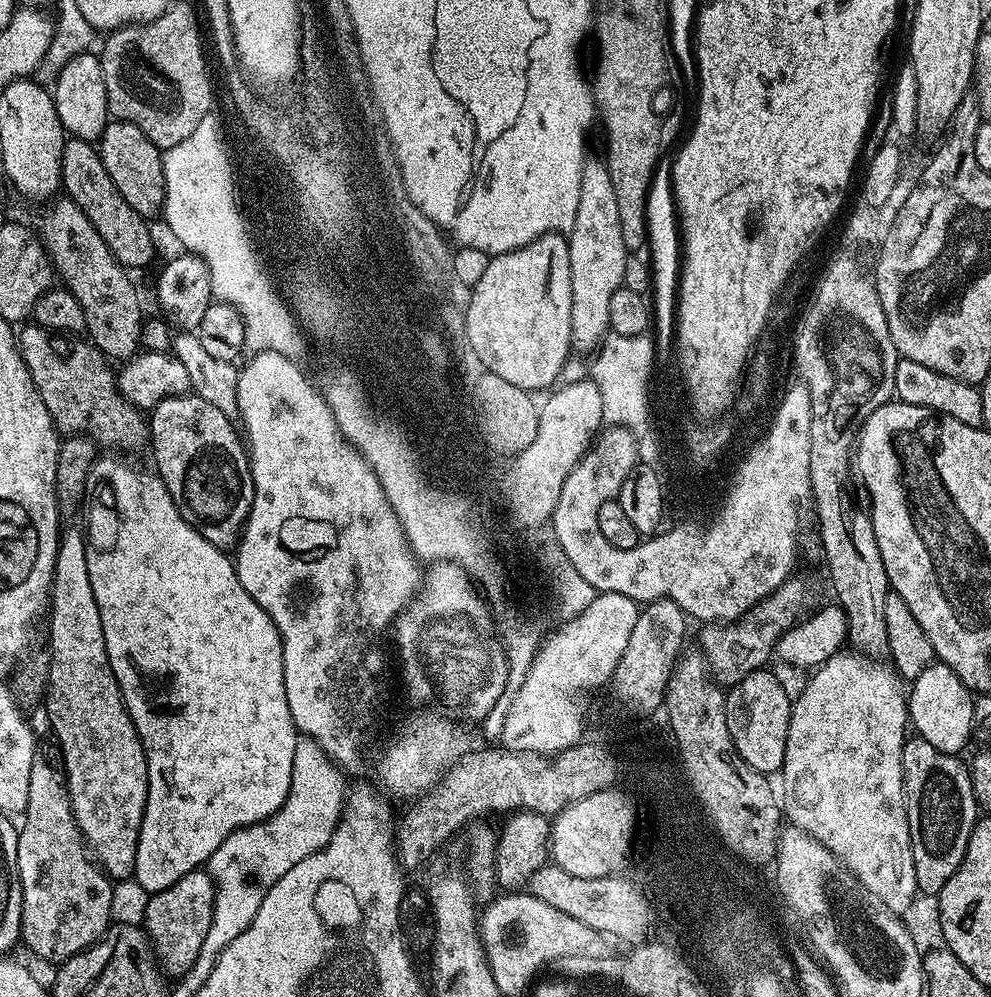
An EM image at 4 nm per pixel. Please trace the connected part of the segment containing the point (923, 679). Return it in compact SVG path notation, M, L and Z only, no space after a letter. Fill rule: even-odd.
M934 662L929 668L922 670L922 674L918 674L918 678L911 681L906 699L908 718L915 735L943 752L963 753L962 750L967 746L968 740L970 744L973 739L974 696L958 678L958 674L950 670L950 666Z

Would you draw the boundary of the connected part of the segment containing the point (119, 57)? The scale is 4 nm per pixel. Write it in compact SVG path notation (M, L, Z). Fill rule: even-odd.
M173 2L158 18L142 24L127 24L125 28L115 29L109 36L112 37L105 42L104 49L98 52L106 82L109 117L123 124L138 126L138 130L142 130L142 134L146 134L146 138L161 150L186 142L194 130L202 127L205 109L214 108L212 76L208 73L208 60L204 57L195 10L188 4Z

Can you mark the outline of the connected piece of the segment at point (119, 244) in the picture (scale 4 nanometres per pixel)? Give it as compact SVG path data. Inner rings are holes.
M65 139L60 183L67 199L73 200L82 210L82 214L86 214L90 222L94 222L94 230L102 234L102 242L106 242L110 254L114 254L120 265L135 270L144 268L151 262L156 248L152 245L151 234L148 233L149 221L136 213L130 202L122 198L122 194L118 194L118 186L110 182L110 174L106 174L106 166L102 166L100 149L93 141Z

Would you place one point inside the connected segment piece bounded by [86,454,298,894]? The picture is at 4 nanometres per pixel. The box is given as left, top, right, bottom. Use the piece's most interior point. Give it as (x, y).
(200, 666)

